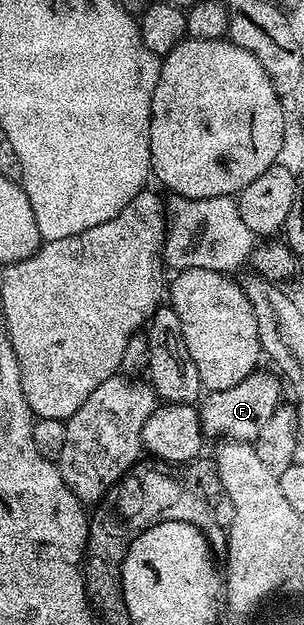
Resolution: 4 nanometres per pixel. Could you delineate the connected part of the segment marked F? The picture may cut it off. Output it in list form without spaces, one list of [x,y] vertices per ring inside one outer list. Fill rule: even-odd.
[[[275,371],[251,372],[238,386],[230,386],[230,390],[221,392],[208,392],[199,401],[200,427],[209,437],[231,438],[245,442],[255,441],[258,430],[266,426],[266,422],[281,407],[280,392],[282,396],[282,380]],[[273,372],[273,373],[272,373]]]

